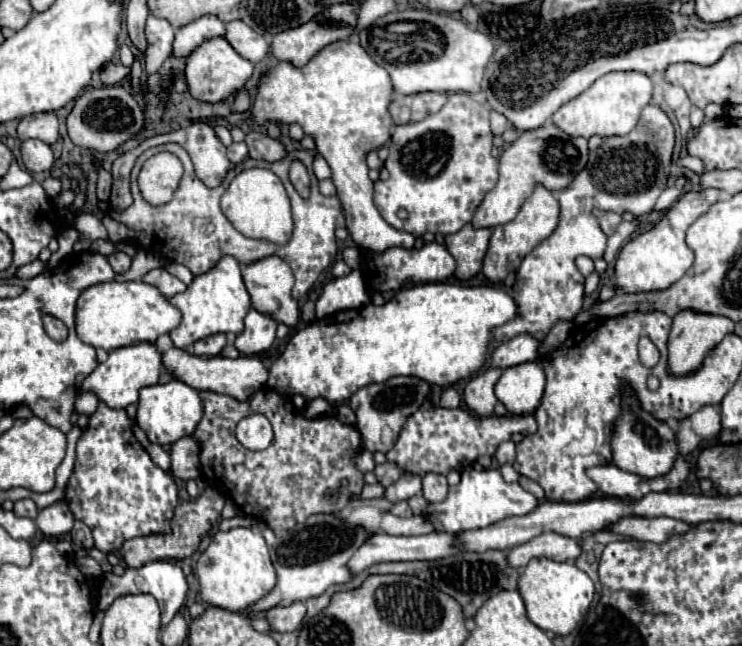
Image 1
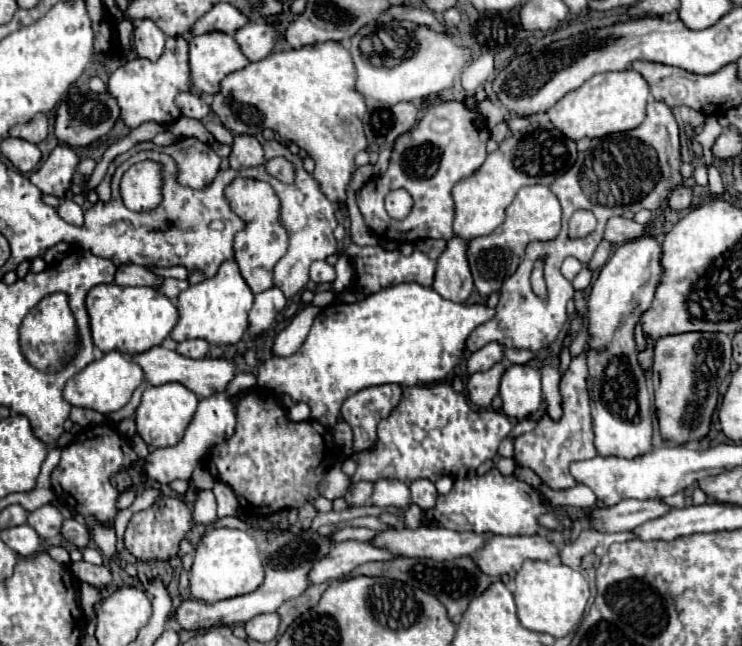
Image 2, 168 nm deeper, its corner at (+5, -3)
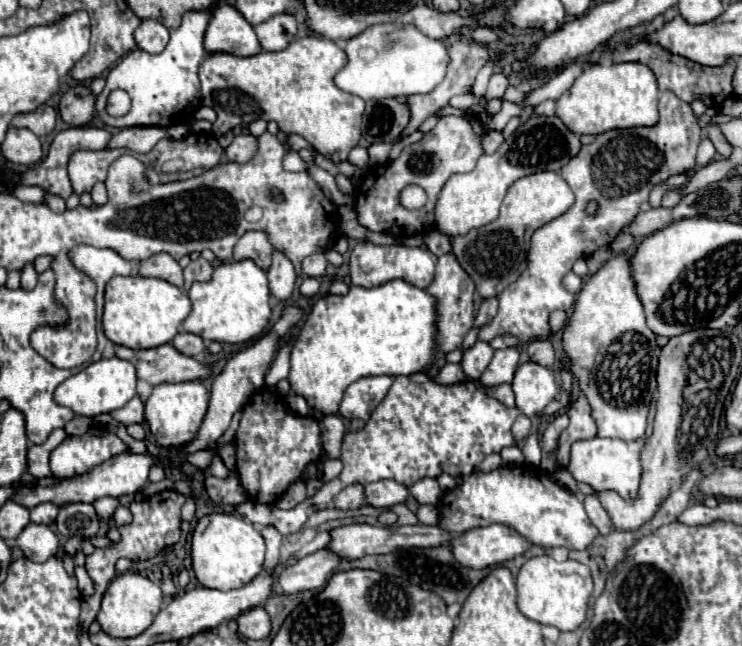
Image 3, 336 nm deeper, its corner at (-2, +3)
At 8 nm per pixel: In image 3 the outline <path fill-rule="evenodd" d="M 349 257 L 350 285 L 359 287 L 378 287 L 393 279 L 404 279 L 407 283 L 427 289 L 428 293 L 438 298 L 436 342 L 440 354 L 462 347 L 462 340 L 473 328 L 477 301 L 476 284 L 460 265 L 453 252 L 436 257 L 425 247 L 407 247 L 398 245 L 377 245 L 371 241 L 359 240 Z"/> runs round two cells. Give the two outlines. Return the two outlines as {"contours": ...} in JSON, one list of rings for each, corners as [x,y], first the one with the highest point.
{"contours":[[[[359,240],[349,257],[349,276],[350,285],[359,287],[378,287],[393,279],[404,279],[407,283],[427,289],[434,280],[435,267],[438,257],[433,255],[425,247],[407,247],[404,244],[398,245],[377,245],[371,241]]],[[[451,252],[439,257],[435,267],[434,280],[428,286],[427,291],[433,297],[438,298],[436,342],[440,354],[445,355],[456,348],[461,348],[462,340],[473,328],[477,307],[477,301],[474,305],[474,297],[477,299],[476,284]]]]}

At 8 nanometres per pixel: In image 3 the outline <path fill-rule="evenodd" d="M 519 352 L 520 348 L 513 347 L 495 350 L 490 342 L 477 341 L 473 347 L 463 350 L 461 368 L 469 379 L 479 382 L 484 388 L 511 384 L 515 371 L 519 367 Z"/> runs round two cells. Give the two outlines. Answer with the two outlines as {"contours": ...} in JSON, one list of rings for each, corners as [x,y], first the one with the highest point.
{"contours":[[[[477,341],[473,347],[468,350],[463,350],[463,357],[461,359],[461,368],[466,376],[477,381],[482,373],[484,373],[492,357],[494,357],[495,349],[492,348],[490,342]]],[[[513,347],[495,350],[492,361],[477,380],[480,386],[492,388],[511,384],[515,371],[519,367],[519,352],[520,348]]]]}

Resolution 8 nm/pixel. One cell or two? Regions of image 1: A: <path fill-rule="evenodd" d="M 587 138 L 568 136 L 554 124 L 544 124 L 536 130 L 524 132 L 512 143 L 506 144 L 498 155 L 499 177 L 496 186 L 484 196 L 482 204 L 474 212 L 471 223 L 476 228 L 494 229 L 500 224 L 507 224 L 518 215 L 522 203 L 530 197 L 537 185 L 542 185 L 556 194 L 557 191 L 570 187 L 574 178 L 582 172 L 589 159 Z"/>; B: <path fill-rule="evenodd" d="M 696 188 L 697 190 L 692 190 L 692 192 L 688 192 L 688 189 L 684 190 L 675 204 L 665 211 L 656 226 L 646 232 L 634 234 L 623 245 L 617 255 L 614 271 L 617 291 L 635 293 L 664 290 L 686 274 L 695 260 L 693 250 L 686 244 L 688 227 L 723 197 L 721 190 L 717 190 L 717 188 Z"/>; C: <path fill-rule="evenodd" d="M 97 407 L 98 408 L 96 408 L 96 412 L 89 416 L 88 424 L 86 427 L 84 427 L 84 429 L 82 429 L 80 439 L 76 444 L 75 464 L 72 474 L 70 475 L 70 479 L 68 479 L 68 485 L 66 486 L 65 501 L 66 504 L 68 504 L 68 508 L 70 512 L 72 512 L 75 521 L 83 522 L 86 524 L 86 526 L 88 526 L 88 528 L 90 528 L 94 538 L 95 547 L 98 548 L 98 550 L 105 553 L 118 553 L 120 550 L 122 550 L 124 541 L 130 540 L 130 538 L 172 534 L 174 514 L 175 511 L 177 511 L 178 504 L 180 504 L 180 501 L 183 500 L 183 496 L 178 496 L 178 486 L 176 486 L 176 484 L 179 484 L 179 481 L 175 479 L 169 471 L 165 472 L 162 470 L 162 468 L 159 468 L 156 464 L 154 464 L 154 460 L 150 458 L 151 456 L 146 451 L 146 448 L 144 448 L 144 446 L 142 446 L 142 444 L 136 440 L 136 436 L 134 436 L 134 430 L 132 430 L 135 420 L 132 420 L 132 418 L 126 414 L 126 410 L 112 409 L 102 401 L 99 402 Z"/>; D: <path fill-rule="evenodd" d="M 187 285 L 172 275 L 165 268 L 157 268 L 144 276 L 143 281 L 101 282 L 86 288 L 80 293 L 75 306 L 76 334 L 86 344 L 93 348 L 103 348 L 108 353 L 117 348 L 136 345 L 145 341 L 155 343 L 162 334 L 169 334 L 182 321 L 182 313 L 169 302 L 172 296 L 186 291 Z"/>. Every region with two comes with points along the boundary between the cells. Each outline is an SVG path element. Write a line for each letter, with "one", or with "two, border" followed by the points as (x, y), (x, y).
A: one
B: one
C: one
D: two, border (142, 281), (153, 285), (168, 299)

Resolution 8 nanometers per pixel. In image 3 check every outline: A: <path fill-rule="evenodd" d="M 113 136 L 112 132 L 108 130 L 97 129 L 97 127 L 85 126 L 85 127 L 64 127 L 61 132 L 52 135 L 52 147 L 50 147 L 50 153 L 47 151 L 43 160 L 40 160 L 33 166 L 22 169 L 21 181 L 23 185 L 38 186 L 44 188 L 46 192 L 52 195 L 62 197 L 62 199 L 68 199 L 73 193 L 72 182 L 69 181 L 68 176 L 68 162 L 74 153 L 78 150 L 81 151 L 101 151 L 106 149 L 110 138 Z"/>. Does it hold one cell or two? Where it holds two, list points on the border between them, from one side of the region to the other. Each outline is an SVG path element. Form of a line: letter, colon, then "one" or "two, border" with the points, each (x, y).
A: one

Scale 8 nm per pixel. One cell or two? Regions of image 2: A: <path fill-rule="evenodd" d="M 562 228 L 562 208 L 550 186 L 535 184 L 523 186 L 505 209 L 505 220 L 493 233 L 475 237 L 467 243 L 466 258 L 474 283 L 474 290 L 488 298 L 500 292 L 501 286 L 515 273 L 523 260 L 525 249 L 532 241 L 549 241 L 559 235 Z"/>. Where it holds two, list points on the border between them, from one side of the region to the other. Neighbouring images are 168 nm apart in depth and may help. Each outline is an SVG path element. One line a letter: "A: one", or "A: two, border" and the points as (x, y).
A: one

